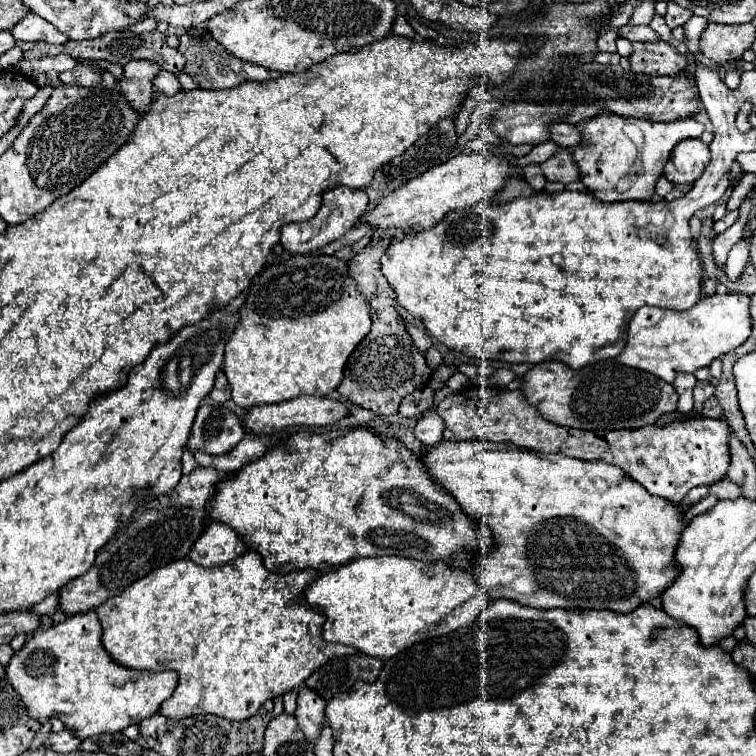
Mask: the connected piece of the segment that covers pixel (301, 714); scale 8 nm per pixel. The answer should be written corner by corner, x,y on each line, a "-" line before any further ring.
306,685
298,689
298,707
294,711
294,717
298,719
298,725
308,737
308,741
316,741
318,729
326,721
324,707
326,707
326,701
318,693
308,689

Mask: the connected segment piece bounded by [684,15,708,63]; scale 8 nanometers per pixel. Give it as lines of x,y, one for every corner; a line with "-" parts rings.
692,17
686,25
684,25
684,31
686,31
686,47
688,47
688,53
690,53
690,57
692,57
692,63
698,63
698,53
700,53
700,49
698,49
698,41
700,41
700,33
704,31
704,27
706,27
706,17

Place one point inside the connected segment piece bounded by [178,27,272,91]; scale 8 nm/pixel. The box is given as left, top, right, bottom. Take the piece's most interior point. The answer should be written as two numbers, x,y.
206,62

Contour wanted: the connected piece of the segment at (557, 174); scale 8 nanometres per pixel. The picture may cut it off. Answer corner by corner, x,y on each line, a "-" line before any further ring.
560,147
548,161
540,165
542,173
546,175
548,181
560,181
560,183
570,183
578,179
578,169
570,157
570,151
566,147

